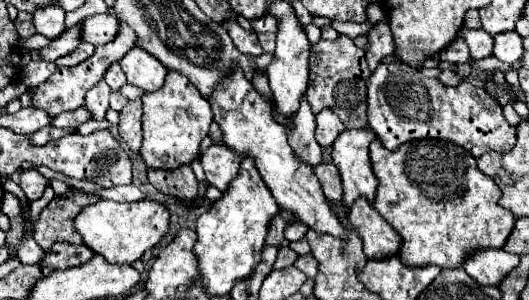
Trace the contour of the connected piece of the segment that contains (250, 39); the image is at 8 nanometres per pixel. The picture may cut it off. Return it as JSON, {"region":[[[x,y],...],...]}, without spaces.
{"region":[[[225,21],[223,27],[229,31],[235,47],[237,47],[241,53],[247,53],[247,55],[253,55],[253,57],[263,55],[263,49],[261,49],[255,33],[245,31],[245,29],[243,29],[239,23],[235,23],[235,21]]]}

